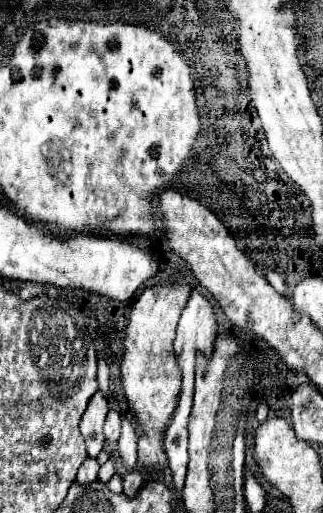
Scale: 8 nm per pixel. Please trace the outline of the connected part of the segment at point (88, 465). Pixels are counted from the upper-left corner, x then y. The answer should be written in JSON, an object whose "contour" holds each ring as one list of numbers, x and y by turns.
{"contour":[[86,458,86,460,82,462,82,466,80,466,80,470,78,470,76,482,82,482,82,484,94,482,96,476,98,476,98,468,100,468,100,464,98,464,96,458]]}

